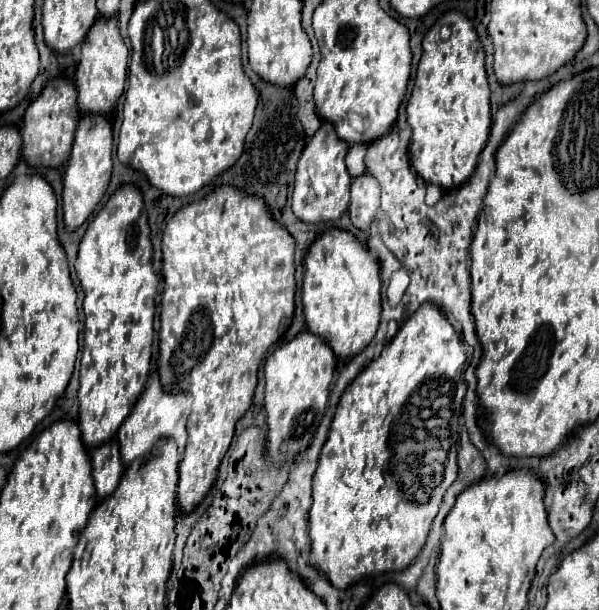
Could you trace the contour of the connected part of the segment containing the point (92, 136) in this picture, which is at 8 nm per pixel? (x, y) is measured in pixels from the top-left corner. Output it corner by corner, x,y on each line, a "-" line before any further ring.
84,114
76,128
74,148
68,160
68,168
64,172
64,192
62,192
62,212
64,226
68,232
74,232
82,226
88,216
94,212
98,202
102,200
112,174
112,126
106,116
88,116

